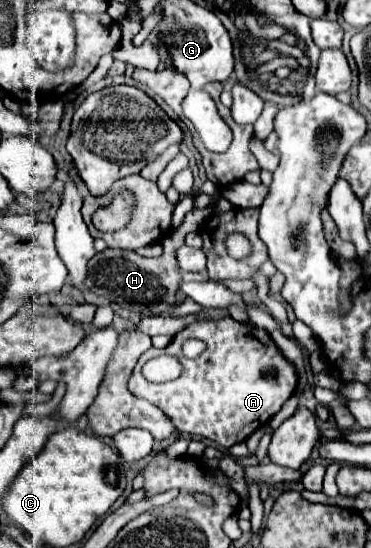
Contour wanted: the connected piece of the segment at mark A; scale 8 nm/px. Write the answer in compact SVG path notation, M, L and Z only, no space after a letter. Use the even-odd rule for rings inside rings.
M226 315L226 317L220 317L220 319L194 321L186 329L176 333L168 347L164 347L164 349L156 349L156 347L148 349L138 359L128 387L136 397L146 399L146 401L154 403L156 407L160 407L172 419L172 423L176 425L176 429L180 433L188 433L188 435L196 435L196 437L208 439L208 441L214 441L224 451L228 451L232 445L246 441L254 431L264 427L280 411L280 407L294 395L294 391L298 387L298 373L296 373L294 365L284 357L284 353L276 347L276 343L268 335L268 331L264 331L262 327L256 327L252 323L238 323L230 315ZM186 339L200 339L200 341L206 343L206 349L202 351L200 357L188 359L182 353L182 345L184 345ZM158 355L174 355L174 357L178 357L182 361L182 365L184 365L182 375L178 379L174 379L174 381L160 383L160 385L146 381L142 377L140 369L148 359L158 357Z

